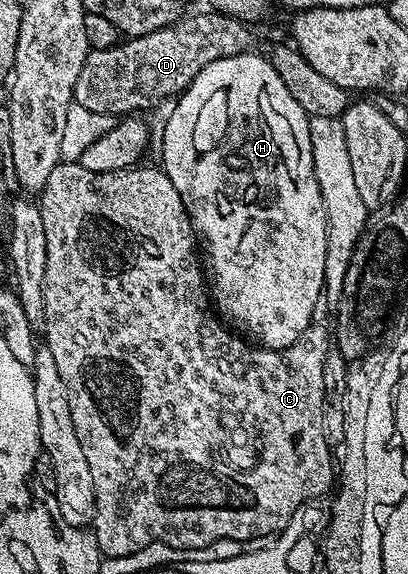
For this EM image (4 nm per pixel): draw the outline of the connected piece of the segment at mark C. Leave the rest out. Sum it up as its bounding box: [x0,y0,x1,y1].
[40,161,336,558]

